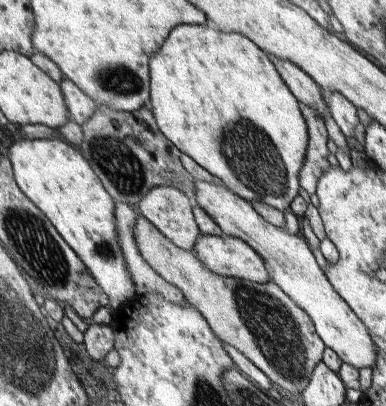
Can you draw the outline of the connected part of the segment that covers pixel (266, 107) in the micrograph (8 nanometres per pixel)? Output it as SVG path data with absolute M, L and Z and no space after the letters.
M180 24L177 28L172 28L171 35L167 40L164 40L163 47L159 52L154 52L150 63L150 78L151 78L151 99L148 107L155 116L155 121L158 122L159 129L162 130L164 136L168 138L176 146L180 148L180 152L188 155L196 164L207 170L235 193L248 202L252 200L260 200L281 212L286 213L290 210L292 200L298 196L299 180L298 176L300 168L304 163L306 156L306 148L308 147L308 128L304 120L304 116L300 110L298 100L292 95L288 89L286 82L280 78L278 70L275 68L274 62L267 53L264 53L258 45L250 38L235 34L220 31L212 24Z

